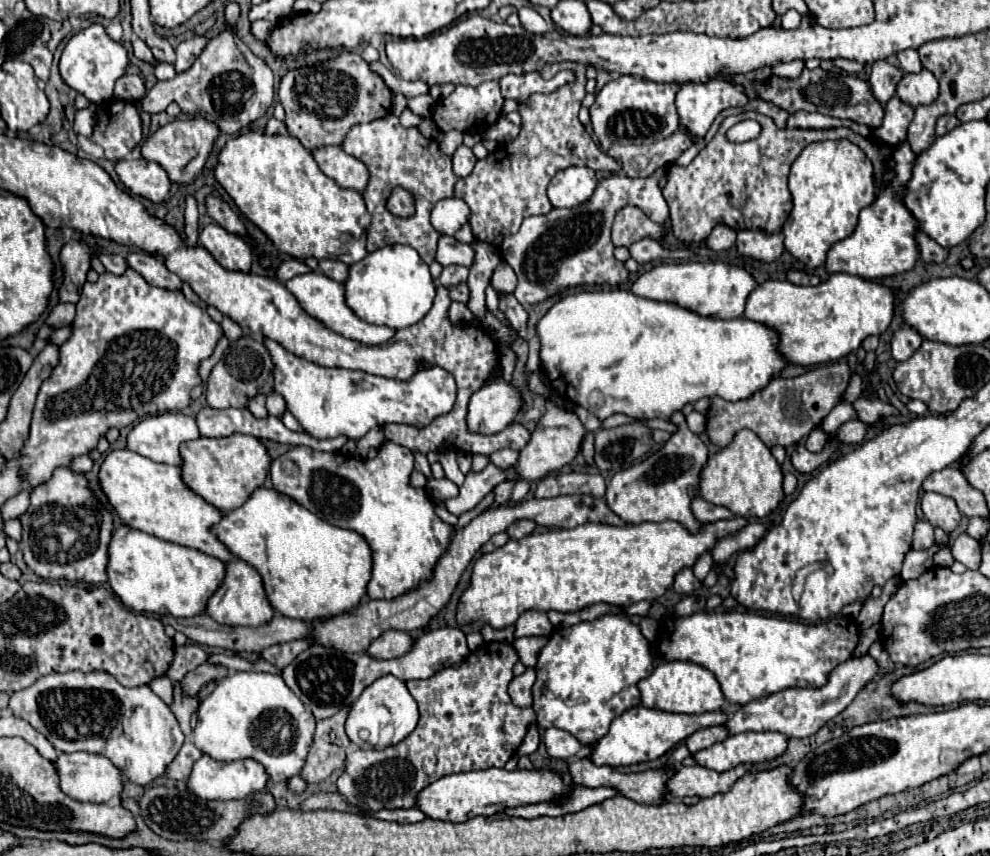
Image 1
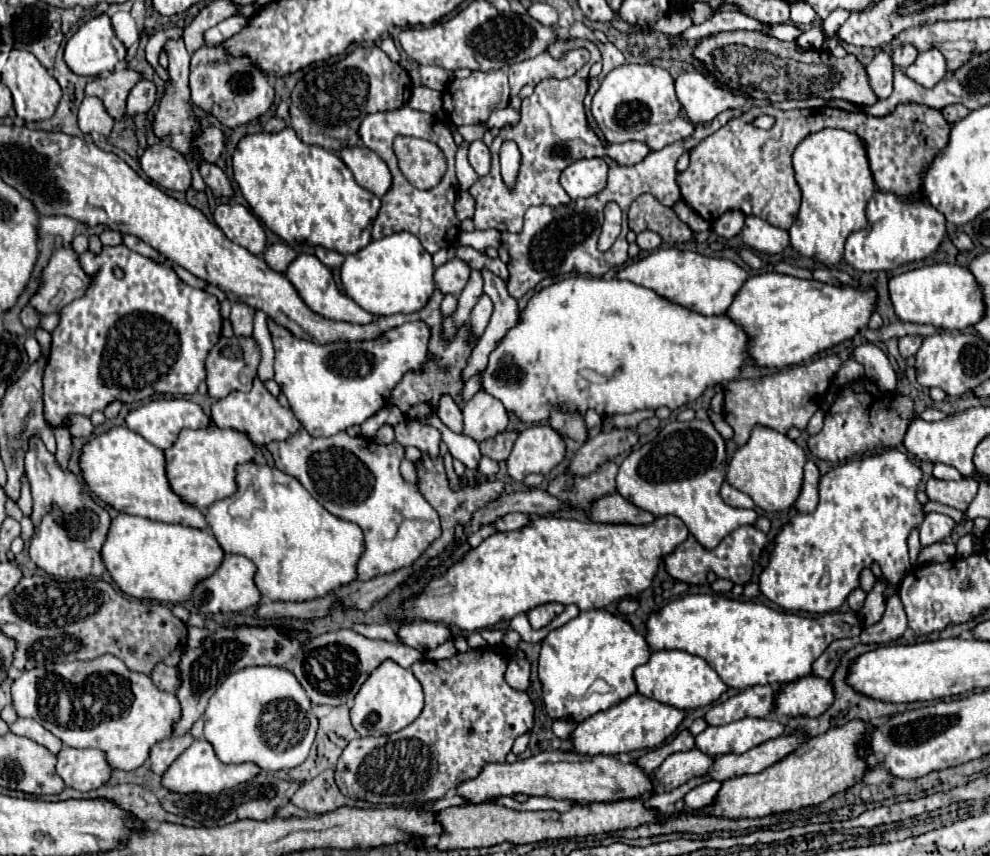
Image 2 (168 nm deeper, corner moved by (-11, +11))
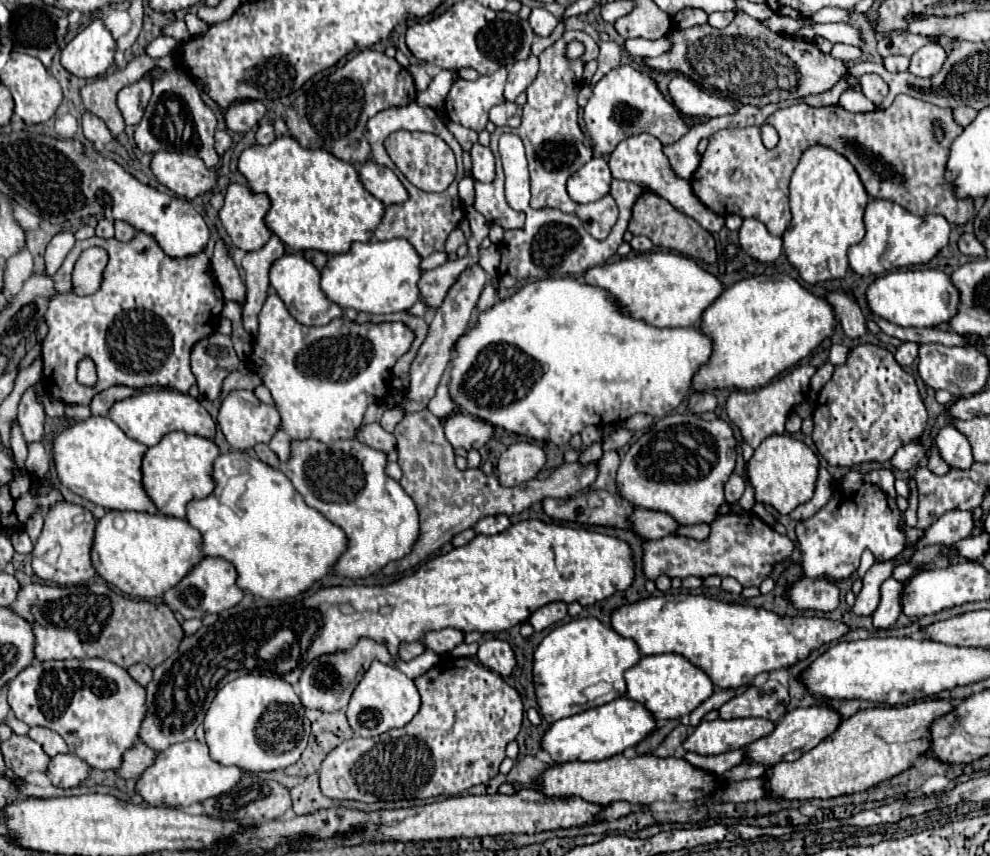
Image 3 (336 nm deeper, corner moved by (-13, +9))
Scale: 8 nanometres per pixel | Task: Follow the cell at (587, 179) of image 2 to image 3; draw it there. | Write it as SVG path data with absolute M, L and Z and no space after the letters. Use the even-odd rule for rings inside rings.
M592 158L568 178L568 194L578 204L600 200L610 190L610 168L604 158Z

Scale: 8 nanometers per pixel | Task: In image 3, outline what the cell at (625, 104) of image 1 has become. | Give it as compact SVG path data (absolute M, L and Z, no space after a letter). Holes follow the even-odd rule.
M618 66L610 70L592 90L592 96L584 108L584 122L592 136L596 150L610 154L622 140L648 132L662 144L674 144L689 130L680 118L678 108L670 104L658 90L658 84L632 66Z

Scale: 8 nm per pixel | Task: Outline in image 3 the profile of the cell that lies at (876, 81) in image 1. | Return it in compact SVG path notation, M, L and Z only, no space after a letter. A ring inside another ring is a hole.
M864 74L860 78L860 84L862 84L862 92L864 96L874 102L874 104L880 104L886 94L888 94L888 88L886 88L886 82L878 76L878 74Z

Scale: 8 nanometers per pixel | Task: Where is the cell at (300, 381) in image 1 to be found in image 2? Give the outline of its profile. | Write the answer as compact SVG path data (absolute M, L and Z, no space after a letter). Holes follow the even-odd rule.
M268 318L276 358L274 380L290 402L290 410L312 436L328 438L354 424L362 424L388 404L390 392L408 370L420 370L426 360L430 330L424 322L404 322L372 340L314 344L294 336Z

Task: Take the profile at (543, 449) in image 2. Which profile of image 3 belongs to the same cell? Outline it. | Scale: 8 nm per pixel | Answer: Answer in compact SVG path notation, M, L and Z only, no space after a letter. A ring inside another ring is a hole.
M516 442L498 460L498 480L516 486L532 480L546 466L546 452L538 442Z

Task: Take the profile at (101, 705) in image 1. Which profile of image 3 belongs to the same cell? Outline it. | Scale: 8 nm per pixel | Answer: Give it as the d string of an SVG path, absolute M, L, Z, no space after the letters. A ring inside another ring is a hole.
M102 658L34 662L8 688L8 704L18 720L58 732L70 752L100 770L122 766L122 754L136 746L140 724L146 720L146 688L124 668Z

